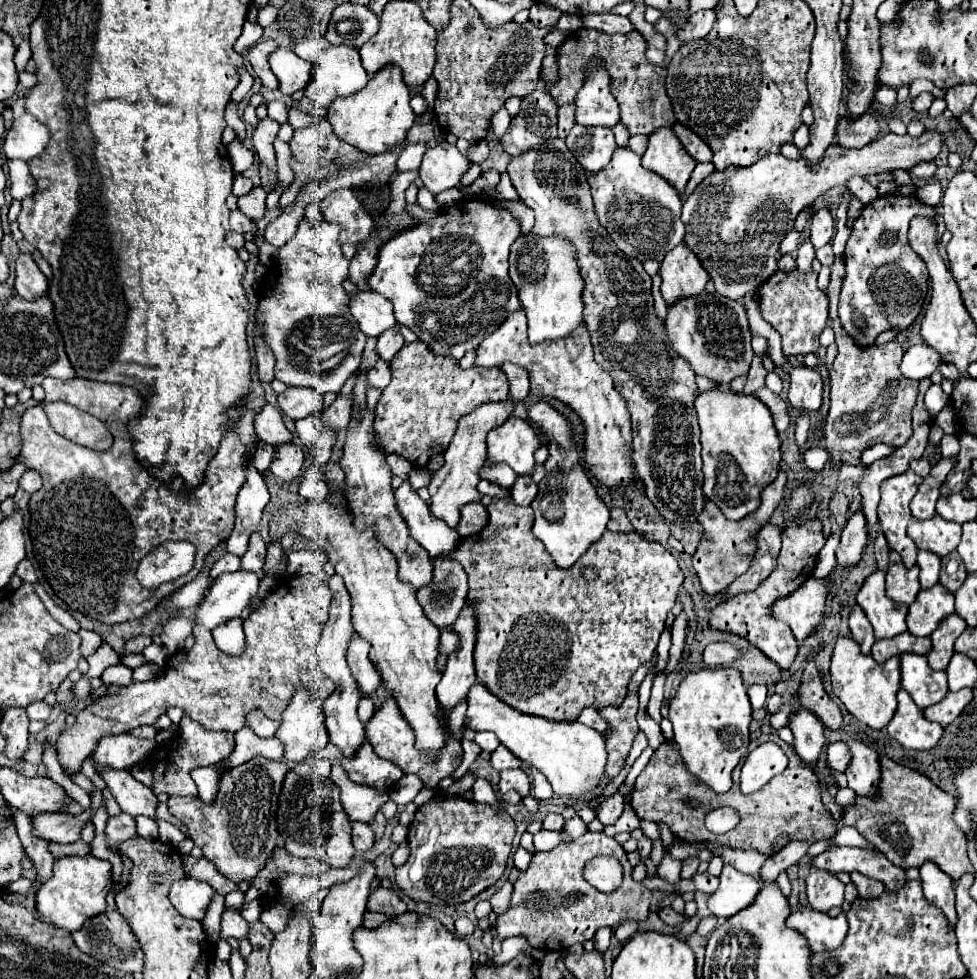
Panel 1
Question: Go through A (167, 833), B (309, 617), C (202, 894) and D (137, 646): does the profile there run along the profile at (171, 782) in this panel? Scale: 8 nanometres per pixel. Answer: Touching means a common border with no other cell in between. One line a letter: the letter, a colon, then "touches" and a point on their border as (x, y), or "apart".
A: apart
B: touches (206, 728)
C: apart
D: apart

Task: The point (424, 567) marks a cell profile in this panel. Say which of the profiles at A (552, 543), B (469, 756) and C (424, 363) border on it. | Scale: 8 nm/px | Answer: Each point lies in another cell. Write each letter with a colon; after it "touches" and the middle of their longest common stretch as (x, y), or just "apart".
A: apart
B: apart
C: touches (373, 422)

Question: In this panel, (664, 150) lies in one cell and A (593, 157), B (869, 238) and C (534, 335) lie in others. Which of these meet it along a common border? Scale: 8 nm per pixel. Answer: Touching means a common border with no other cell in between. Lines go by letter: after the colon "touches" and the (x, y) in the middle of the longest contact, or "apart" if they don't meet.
A: apart
B: apart
C: apart

